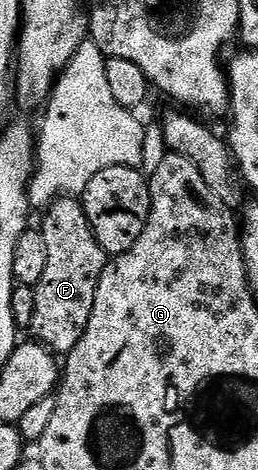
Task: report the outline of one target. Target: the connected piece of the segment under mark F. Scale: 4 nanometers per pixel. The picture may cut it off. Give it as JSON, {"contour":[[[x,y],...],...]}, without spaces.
{"contour":[[[60,196],[42,211],[41,229],[45,236],[45,248],[49,255],[49,264],[45,264],[45,273],[34,287],[36,300],[33,320],[29,327],[30,335],[42,343],[47,349],[57,354],[68,354],[80,342],[88,327],[93,312],[93,300],[97,296],[97,284],[107,267],[109,255],[97,244],[97,236],[93,236],[93,228],[89,228],[89,220],[83,211],[82,201],[75,196]]]}

